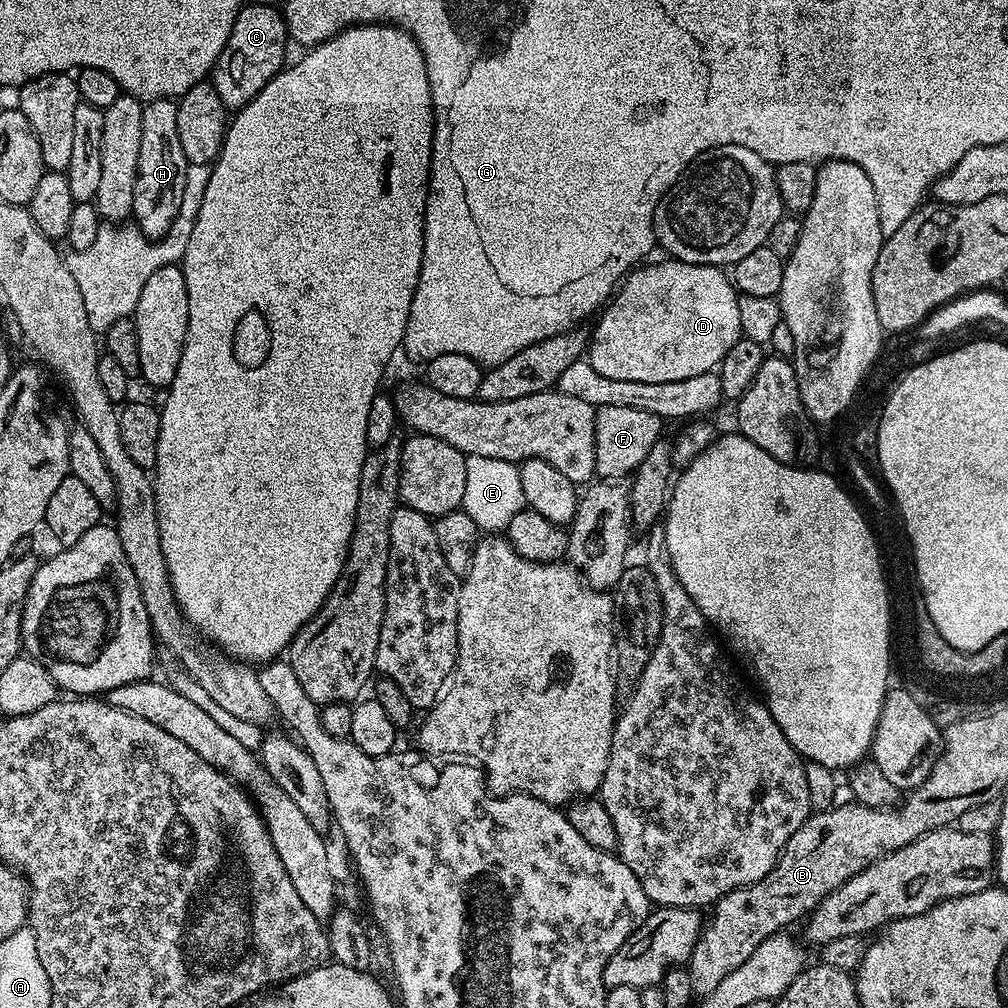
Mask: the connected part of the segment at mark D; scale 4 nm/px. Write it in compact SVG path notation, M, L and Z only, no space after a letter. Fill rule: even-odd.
M663 258L657 264L641 263L633 267L628 275L624 277L622 283L617 287L614 295L607 301L606 307L599 313L600 321L596 324L596 329L591 329L590 343L586 349L586 359L592 364L598 374L608 379L620 380L622 383L668 383L682 382L683 379L693 378L693 376L703 372L713 371L723 360L732 347L742 339L741 331L741 297L738 295L736 285L730 279L729 273L723 267L715 264L691 264L685 260L675 258Z

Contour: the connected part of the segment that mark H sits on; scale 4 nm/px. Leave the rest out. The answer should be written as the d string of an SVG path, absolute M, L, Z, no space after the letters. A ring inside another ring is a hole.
M149 100L141 110L141 148L138 150L134 202L131 219L140 230L141 237L158 240L167 236L178 210L182 206L182 194L186 190L188 159L182 154L176 129L176 100Z

